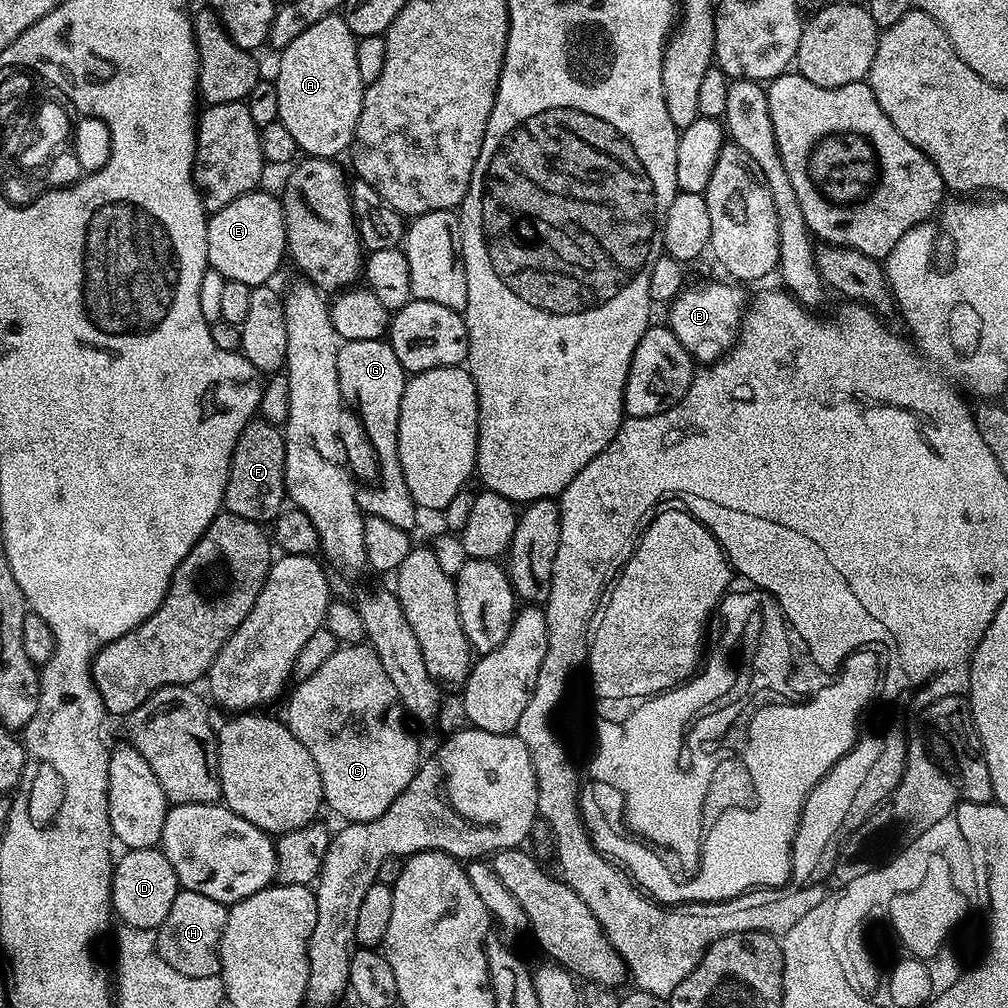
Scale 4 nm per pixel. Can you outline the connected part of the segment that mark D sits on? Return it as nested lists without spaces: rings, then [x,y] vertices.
[[[159,847],[154,848],[130,848],[123,853],[125,856],[115,861],[112,870],[112,911],[115,919],[121,925],[130,927],[142,927],[157,929],[166,918],[170,905],[174,898],[182,891],[178,878],[174,874],[174,866],[166,862],[163,852]]]

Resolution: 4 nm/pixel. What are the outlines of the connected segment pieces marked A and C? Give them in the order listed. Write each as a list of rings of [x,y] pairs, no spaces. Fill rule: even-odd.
[[[333,14],[314,22],[279,53],[280,69],[274,75],[279,120],[305,157],[336,158],[351,145],[366,87],[358,74],[357,39],[343,15]]]
[[[361,642],[359,644],[346,644],[340,647],[337,647],[336,652],[334,654],[330,654],[330,658],[326,658],[326,662],[322,662],[322,666],[318,666],[318,670],[314,670],[314,674],[310,674],[310,678],[306,678],[305,680],[299,681],[291,689],[290,695],[287,697],[288,700],[288,716],[286,715],[286,723],[288,728],[293,732],[293,734],[298,738],[298,742],[302,742],[302,746],[306,746],[306,750],[310,750],[310,758],[314,758],[314,766],[318,766],[318,774],[322,778],[322,790],[324,791],[324,802],[325,805],[330,809],[333,808],[334,811],[337,812],[338,815],[341,816],[341,821],[344,822],[351,822],[357,824],[358,822],[370,822],[374,818],[378,818],[382,815],[382,813],[388,809],[390,805],[394,802],[394,798],[398,798],[398,794],[402,794],[402,790],[406,790],[406,786],[410,786],[410,782],[414,778],[414,774],[419,770],[421,763],[422,763],[422,755],[420,756],[420,744],[418,741],[415,740],[414,737],[411,736],[410,733],[404,729],[404,724],[402,721],[399,720],[396,716],[388,716],[388,711],[391,710],[393,707],[394,709],[397,707],[398,701],[396,699],[396,691],[394,690],[394,686],[390,683],[389,676],[386,675],[386,670],[382,670],[382,662],[378,658],[378,654],[373,650],[371,646],[367,643]]]

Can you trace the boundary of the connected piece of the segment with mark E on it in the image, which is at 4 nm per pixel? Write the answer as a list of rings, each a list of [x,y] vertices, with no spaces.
[[[264,191],[242,194],[242,198],[234,198],[230,206],[222,206],[222,210],[213,212],[208,217],[208,262],[211,268],[224,276],[225,280],[264,286],[279,270],[280,263],[286,260],[287,232],[284,225],[284,205],[279,195],[271,196]]]

